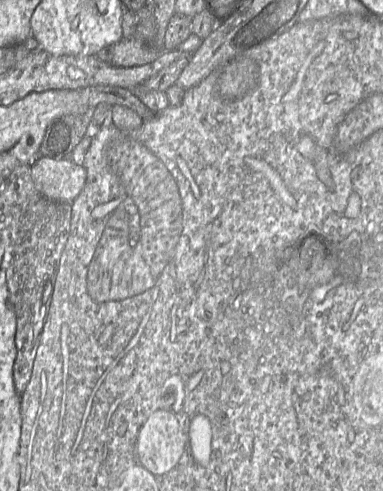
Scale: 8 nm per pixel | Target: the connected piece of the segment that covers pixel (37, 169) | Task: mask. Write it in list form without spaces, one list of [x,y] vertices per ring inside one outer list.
[[[39,156],[31,166],[31,176],[45,198],[71,204],[85,185],[87,172],[72,160]]]

